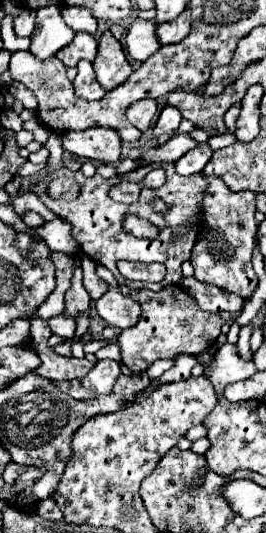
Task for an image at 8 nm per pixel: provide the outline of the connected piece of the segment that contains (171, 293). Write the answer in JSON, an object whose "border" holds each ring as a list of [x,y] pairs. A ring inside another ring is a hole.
{"border":[[[169,285],[157,293],[139,291],[139,305],[143,309],[137,325],[123,329],[117,337],[123,363],[133,373],[143,373],[157,359],[177,359],[177,355],[199,355],[215,343],[221,335],[223,319],[217,313],[205,313],[197,301],[181,289],[181,285]]]}

